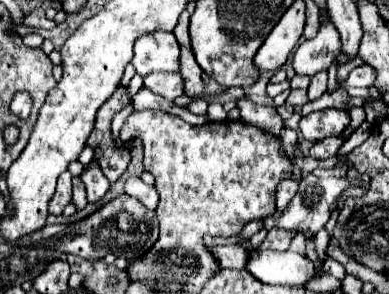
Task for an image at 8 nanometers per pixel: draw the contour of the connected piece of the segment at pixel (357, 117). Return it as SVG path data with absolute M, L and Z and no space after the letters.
M353 107L353 109L349 109L349 115L351 115L351 123L349 123L349 127L343 131L343 135L345 137L349 137L363 121L365 121L365 111L361 109L361 107Z

